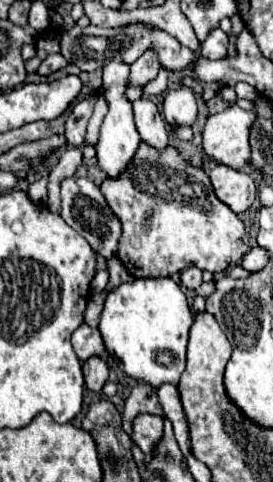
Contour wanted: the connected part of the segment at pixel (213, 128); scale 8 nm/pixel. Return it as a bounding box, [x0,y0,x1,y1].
[202,103,256,169]

